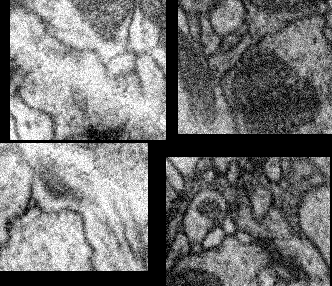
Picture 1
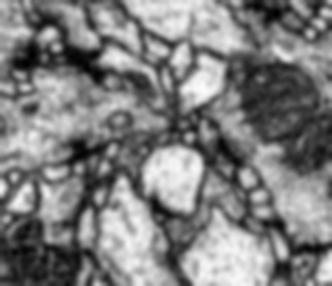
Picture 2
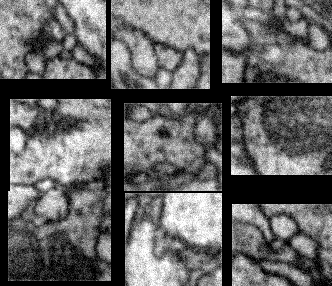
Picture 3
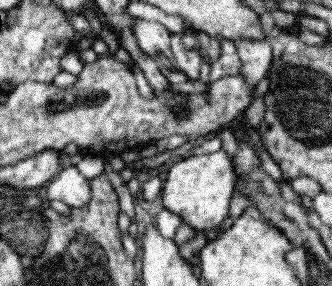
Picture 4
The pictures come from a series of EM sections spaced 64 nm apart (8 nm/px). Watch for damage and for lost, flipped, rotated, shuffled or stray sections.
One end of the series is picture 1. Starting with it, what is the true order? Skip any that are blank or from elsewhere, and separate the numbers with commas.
1, 4, 3, 2

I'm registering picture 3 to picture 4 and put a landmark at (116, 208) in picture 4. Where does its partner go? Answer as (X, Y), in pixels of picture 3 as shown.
(101, 221)

